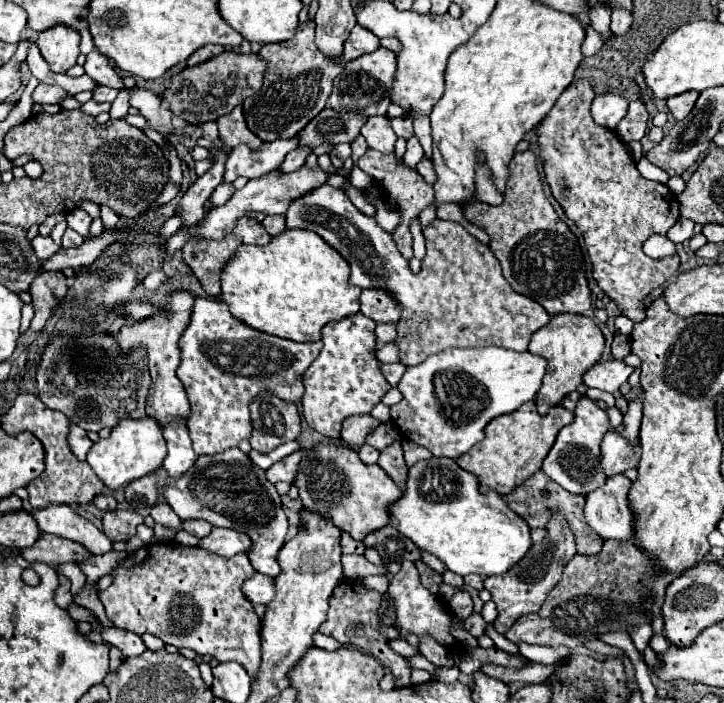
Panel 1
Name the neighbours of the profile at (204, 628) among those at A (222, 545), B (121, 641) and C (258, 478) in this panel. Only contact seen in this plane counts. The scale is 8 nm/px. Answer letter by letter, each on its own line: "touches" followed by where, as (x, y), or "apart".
A: touches (219, 554)
B: touches (128, 631)
C: touches (251, 562)

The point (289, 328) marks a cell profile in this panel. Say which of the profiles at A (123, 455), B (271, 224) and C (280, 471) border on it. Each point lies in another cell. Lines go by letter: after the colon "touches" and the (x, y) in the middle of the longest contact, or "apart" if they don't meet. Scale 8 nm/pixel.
A: apart
B: touches (279, 234)
C: apart

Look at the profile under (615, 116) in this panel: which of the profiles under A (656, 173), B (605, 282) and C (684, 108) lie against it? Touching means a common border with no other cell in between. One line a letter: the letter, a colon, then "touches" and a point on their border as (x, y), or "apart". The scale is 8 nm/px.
A: apart
B: touches (595, 120)
C: apart

